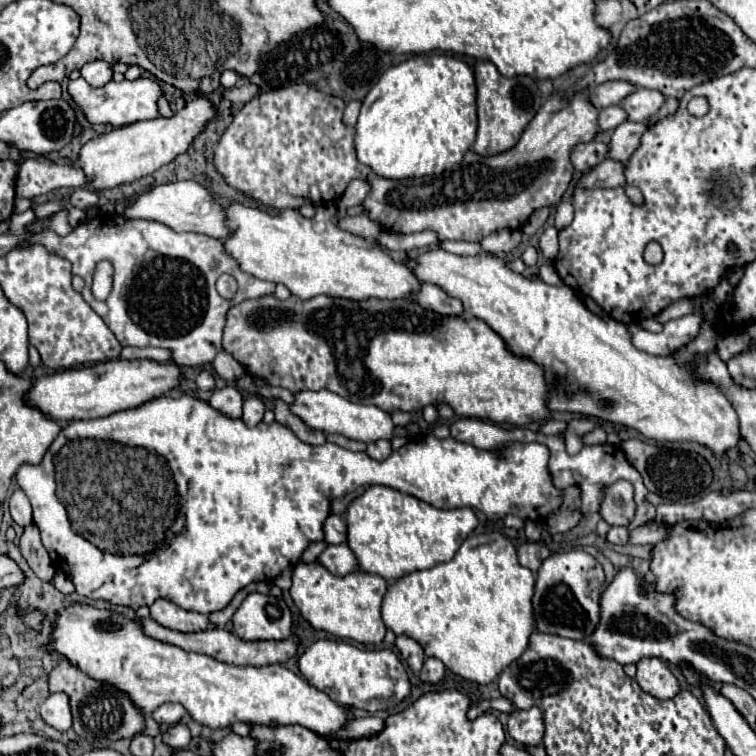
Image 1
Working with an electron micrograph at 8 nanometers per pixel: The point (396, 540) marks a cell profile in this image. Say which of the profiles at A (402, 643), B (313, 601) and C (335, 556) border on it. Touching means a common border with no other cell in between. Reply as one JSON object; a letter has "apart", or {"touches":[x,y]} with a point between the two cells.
{"A":"apart","B":{"touches":[374,574]},"C":{"touches":[354,554]}}

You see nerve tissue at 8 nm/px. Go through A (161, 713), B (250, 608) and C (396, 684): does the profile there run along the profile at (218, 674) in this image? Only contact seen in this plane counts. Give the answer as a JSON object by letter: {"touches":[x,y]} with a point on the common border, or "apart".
{"A":{"touches":[167,702]},"B":"apart","C":{"touches":[323,691]}}

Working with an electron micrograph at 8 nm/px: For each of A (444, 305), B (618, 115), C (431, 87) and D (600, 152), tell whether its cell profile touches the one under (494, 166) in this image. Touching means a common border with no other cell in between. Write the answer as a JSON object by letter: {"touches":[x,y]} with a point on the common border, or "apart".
{"A":"apart","B":{"touches":[596,121]},"C":{"touches":[422,176]},"D":{"touches":[572,148]}}

